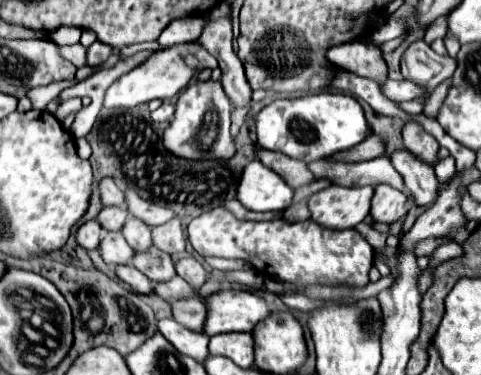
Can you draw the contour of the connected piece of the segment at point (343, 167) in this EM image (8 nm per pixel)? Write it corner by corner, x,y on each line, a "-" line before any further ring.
380,156
366,162
346,164
336,160
320,159
308,164
316,178
326,178
338,186
376,186
388,184
392,188
404,190
402,176
392,168
388,156

